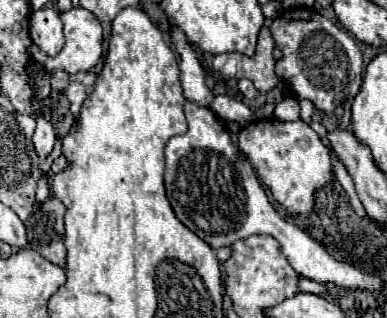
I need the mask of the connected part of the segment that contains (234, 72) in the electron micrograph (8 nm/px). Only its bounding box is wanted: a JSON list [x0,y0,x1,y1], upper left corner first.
[212,26,278,92]

